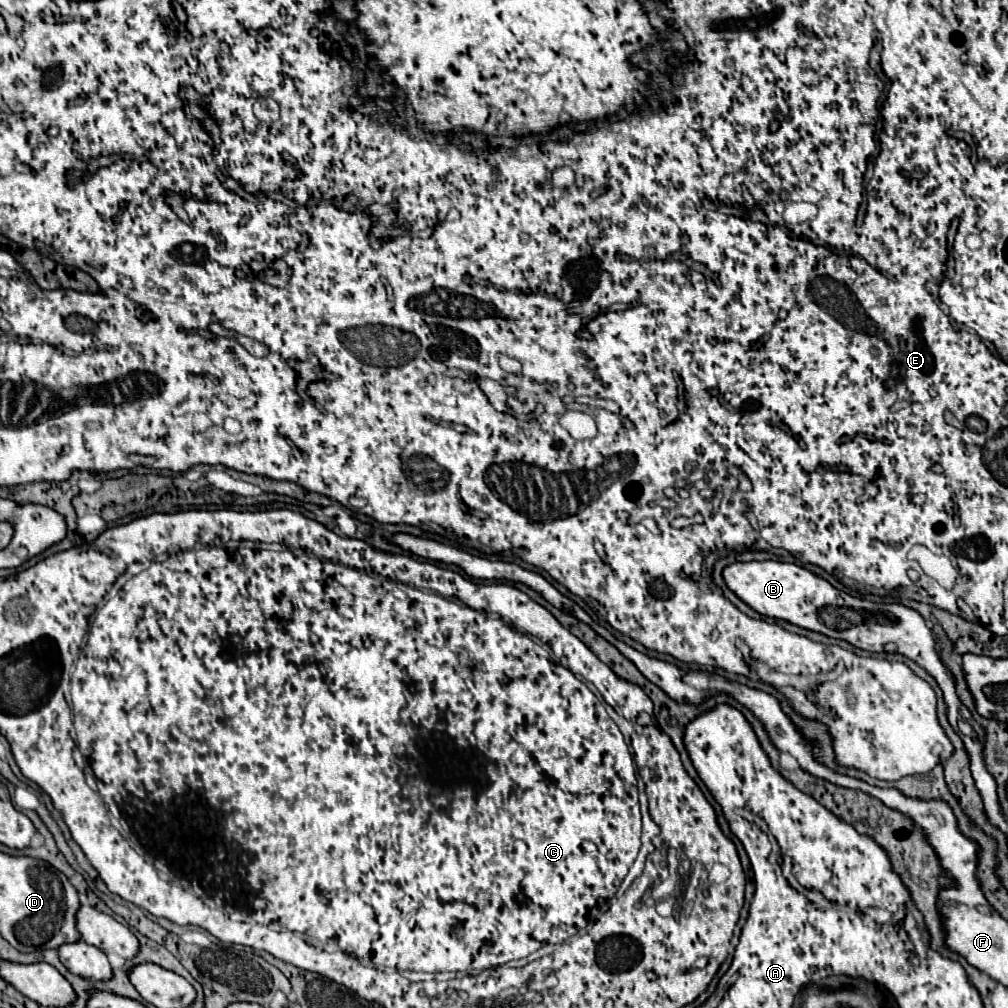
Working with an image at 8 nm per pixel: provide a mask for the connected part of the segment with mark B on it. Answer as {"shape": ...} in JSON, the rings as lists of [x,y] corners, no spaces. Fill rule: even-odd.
{"shape":[[[750,561],[750,563],[734,563],[724,569],[724,581],[726,585],[754,611],[766,615],[784,619],[792,625],[798,625],[802,629],[818,631],[834,639],[844,639],[850,645],[870,651],[870,653],[882,653],[884,643],[894,643],[896,651],[912,661],[916,661],[920,667],[924,667],[942,687],[944,701],[948,705],[948,719],[954,731],[960,733],[962,721],[968,721],[976,727],[976,721],[972,721],[972,715],[968,709],[960,709],[960,699],[956,693],[954,675],[948,671],[948,667],[942,663],[940,649],[936,647],[936,637],[932,629],[926,625],[924,617],[900,603],[870,603],[858,597],[848,595],[846,591],[840,591],[832,587],[826,579],[810,573],[808,569],[794,565],[794,563],[782,563],[782,561]],[[866,609],[878,609],[880,613],[892,613],[896,617],[896,623],[856,623],[854,615],[866,611]]]}

